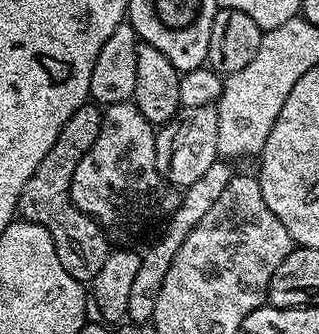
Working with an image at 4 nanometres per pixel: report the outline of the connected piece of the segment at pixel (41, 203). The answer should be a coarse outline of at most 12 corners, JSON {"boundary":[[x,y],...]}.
{"boundary":[[102,111],[71,112],[17,214],[51,232],[67,276],[92,282],[111,251],[69,195]]}

